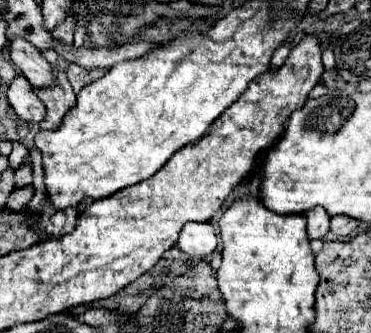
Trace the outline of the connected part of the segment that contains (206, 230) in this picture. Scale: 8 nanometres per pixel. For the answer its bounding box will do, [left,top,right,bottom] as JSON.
[177,222,217,258]

